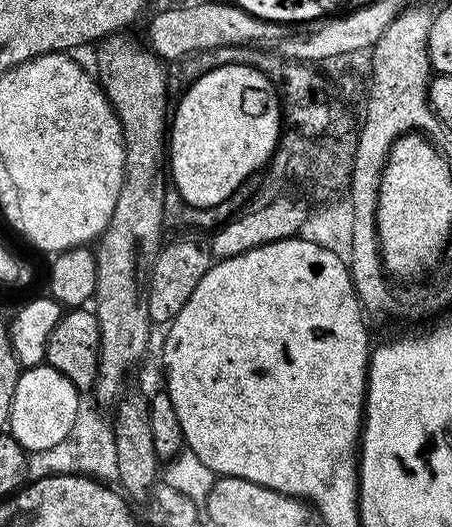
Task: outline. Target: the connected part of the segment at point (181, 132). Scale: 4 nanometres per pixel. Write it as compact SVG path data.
M228 64L227 66L209 67L202 75L187 88L182 94L182 99L172 110L172 121L168 126L168 174L172 179L172 186L178 189L177 197L190 206L200 206L203 208L213 208L232 196L237 190L243 189L246 181L257 172L258 169L265 167L273 159L274 151L278 148L278 140L282 132L282 107L277 90L268 79L263 76L256 68L251 66L241 66L240 64Z

